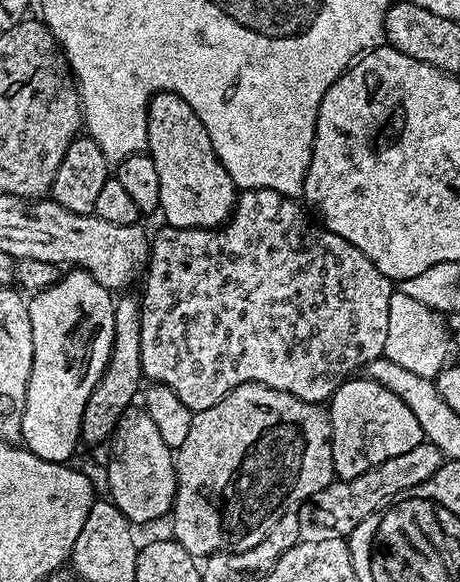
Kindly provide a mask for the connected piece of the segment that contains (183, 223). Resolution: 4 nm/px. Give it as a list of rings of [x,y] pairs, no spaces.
[[[161,90],[153,95],[147,112],[147,140],[147,153],[155,160],[155,169],[159,171],[159,214],[165,217],[164,221],[175,228],[212,230],[224,226],[233,213],[239,191],[227,168],[223,168],[211,144],[211,136],[207,136],[207,128],[203,128],[203,120],[199,120],[191,104],[170,90]]]

